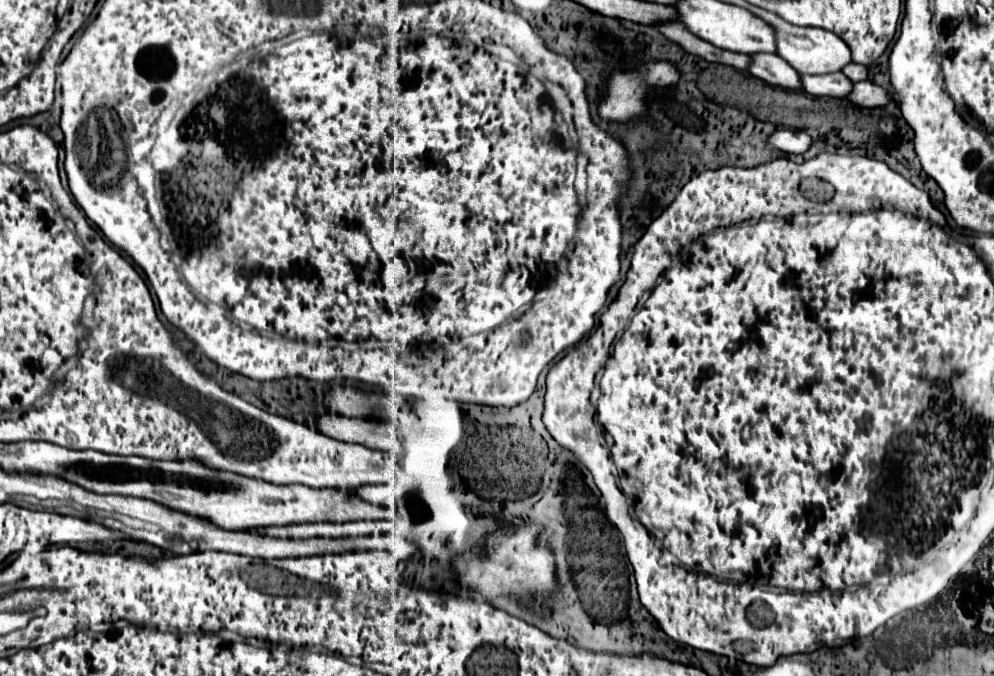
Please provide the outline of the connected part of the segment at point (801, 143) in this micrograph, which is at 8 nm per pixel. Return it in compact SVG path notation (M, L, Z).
M781 129L781 131L775 131L767 137L767 143L773 145L775 149L783 151L783 153L793 153L793 155L799 155L799 153L805 153L811 145L811 137L805 133L805 131L789 131L789 129Z

